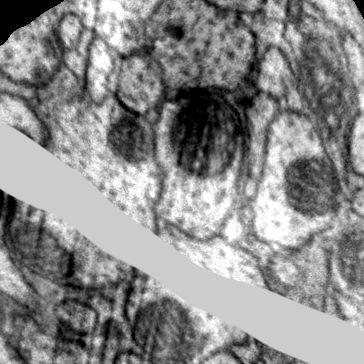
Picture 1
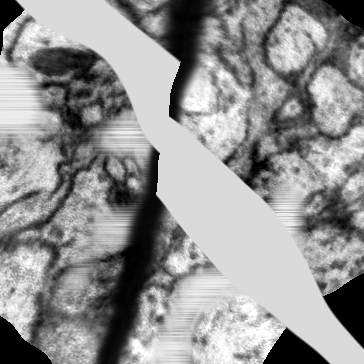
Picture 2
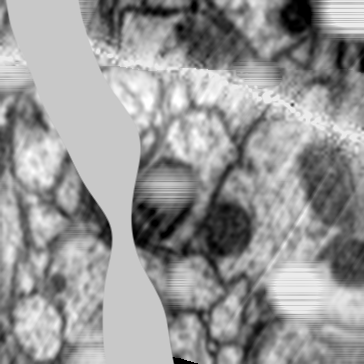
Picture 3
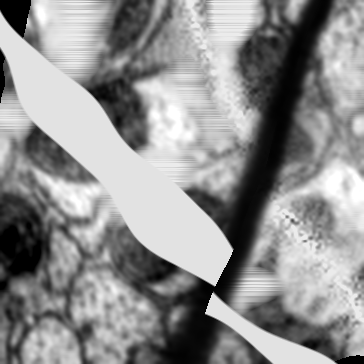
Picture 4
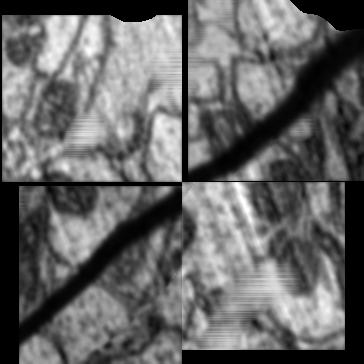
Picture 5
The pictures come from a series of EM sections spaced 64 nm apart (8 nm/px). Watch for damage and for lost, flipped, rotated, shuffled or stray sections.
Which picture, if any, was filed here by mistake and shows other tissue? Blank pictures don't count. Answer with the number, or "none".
2

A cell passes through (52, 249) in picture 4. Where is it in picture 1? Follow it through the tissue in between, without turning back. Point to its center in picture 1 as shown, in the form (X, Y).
(273, 74)

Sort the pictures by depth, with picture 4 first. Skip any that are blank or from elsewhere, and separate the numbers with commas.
4, 1, 5, 3

